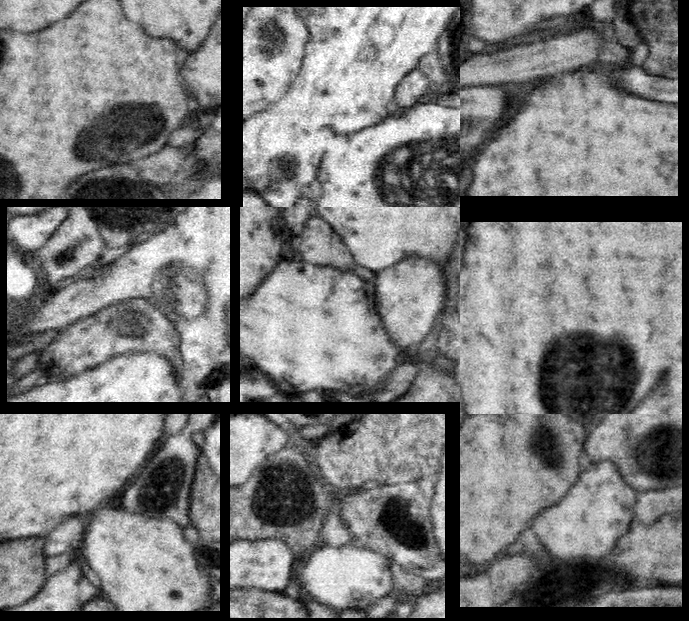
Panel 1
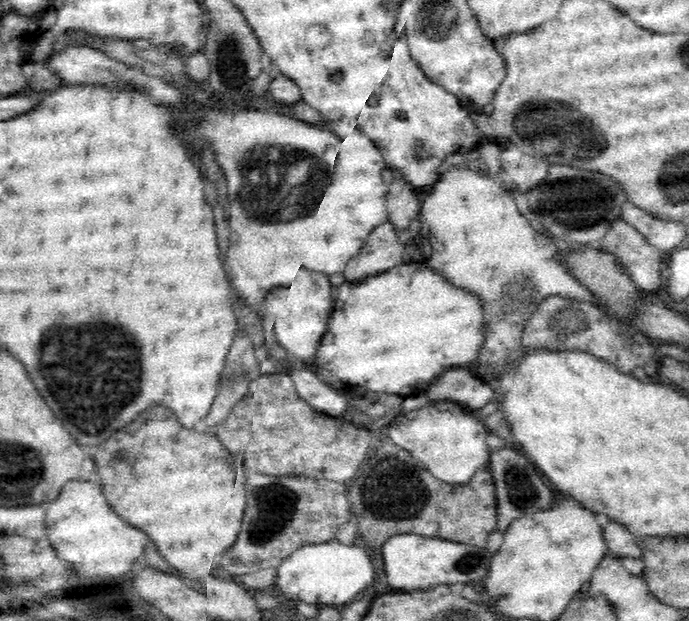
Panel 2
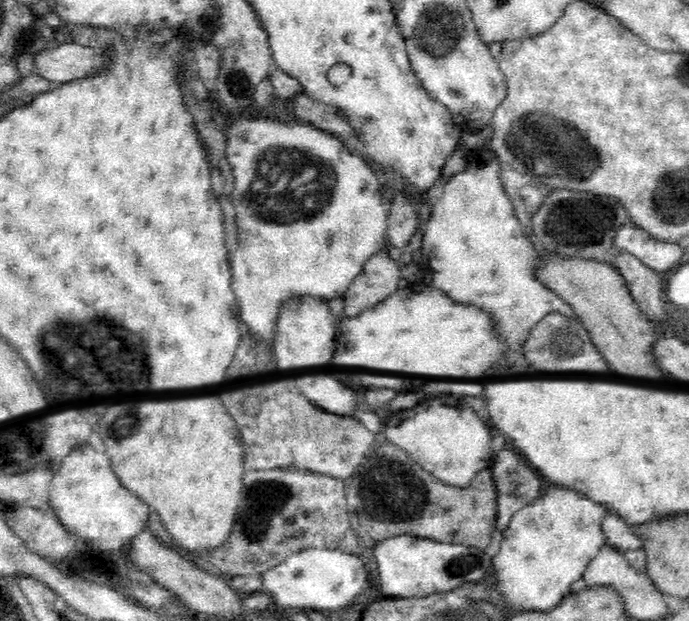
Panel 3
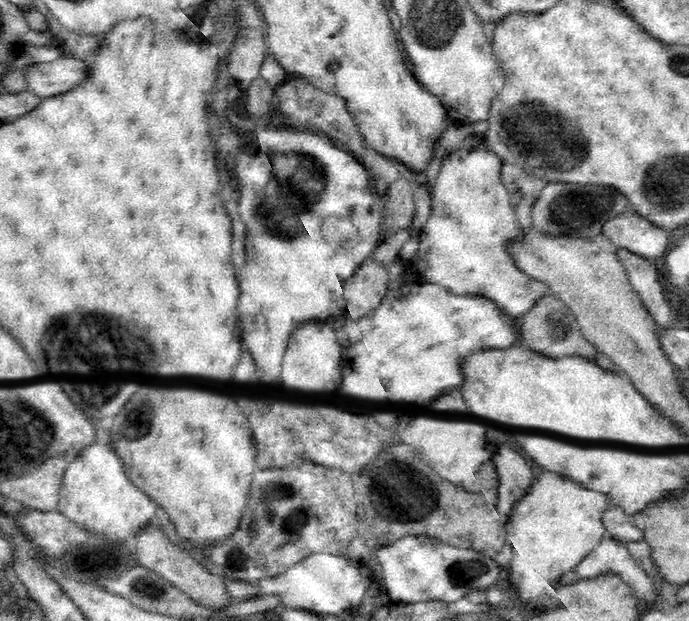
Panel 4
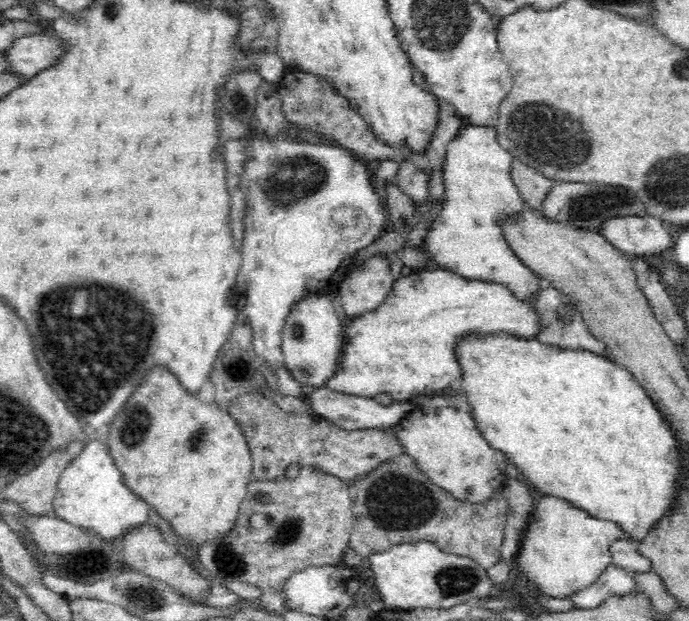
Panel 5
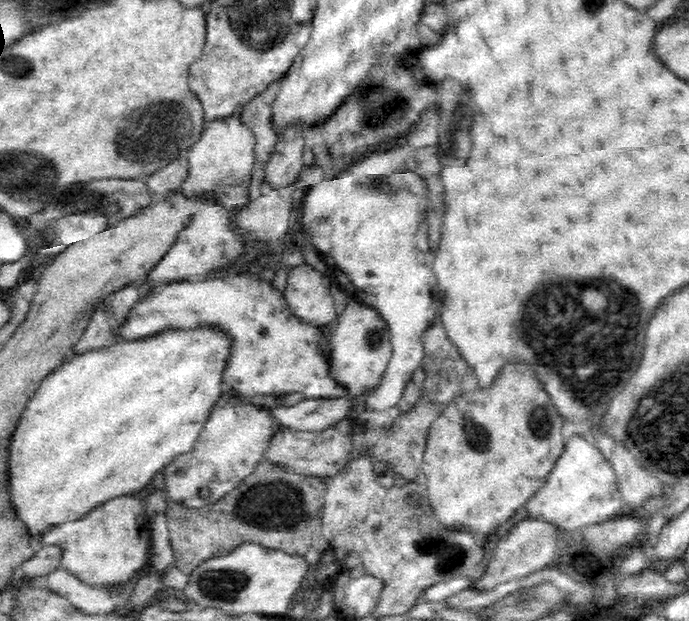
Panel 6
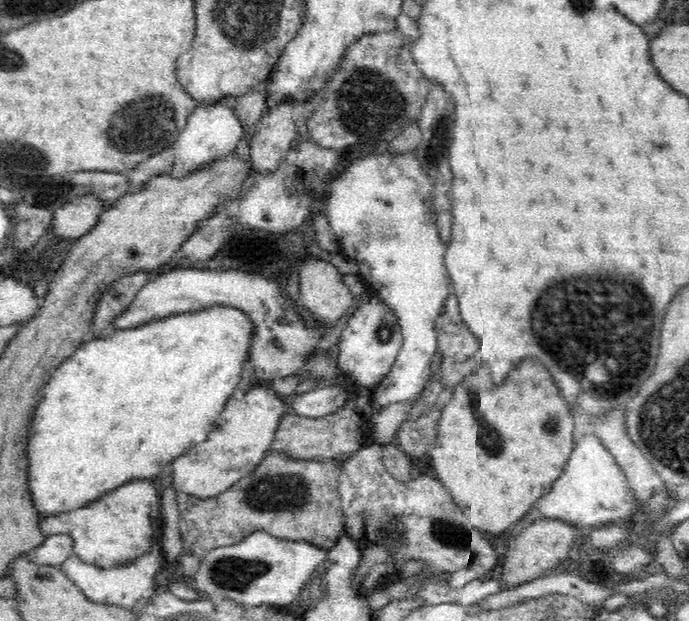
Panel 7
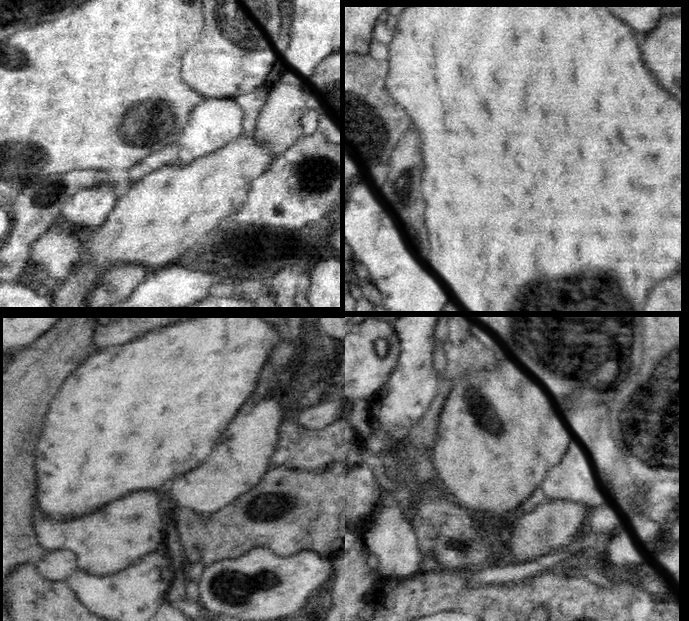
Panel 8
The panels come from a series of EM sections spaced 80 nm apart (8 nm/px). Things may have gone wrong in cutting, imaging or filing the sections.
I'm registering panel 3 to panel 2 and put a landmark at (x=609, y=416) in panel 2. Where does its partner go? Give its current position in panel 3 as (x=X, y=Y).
(x=604, y=405)

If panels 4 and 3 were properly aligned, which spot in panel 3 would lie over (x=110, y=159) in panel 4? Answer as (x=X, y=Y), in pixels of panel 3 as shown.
(x=107, y=149)

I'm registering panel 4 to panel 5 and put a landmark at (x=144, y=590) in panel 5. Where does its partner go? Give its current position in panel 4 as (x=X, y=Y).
(x=150, y=584)

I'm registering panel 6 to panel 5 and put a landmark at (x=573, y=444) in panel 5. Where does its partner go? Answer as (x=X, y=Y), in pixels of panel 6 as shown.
(x=102, y=447)

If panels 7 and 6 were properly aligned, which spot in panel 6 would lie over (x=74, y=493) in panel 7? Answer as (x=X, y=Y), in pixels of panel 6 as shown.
(x=60, y=505)

